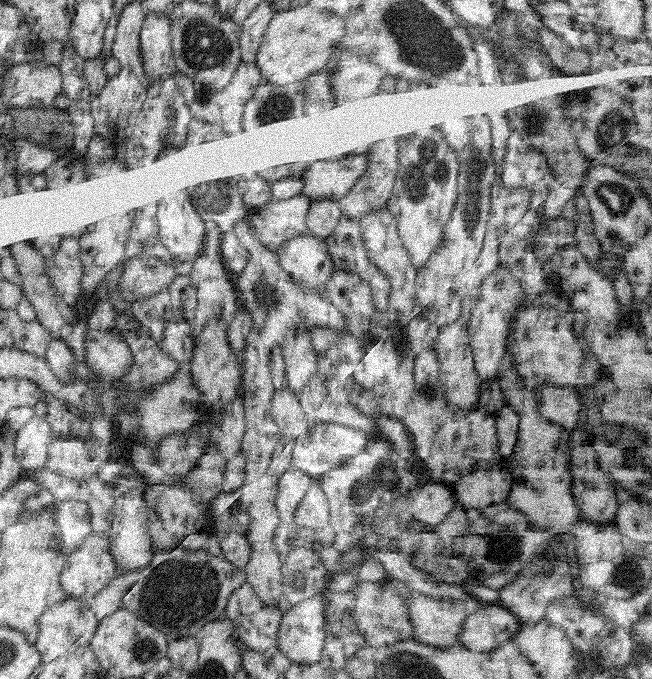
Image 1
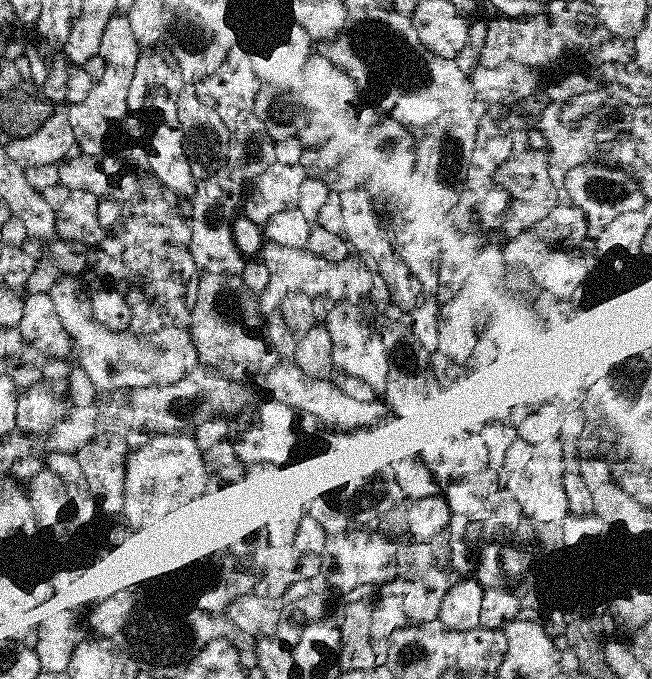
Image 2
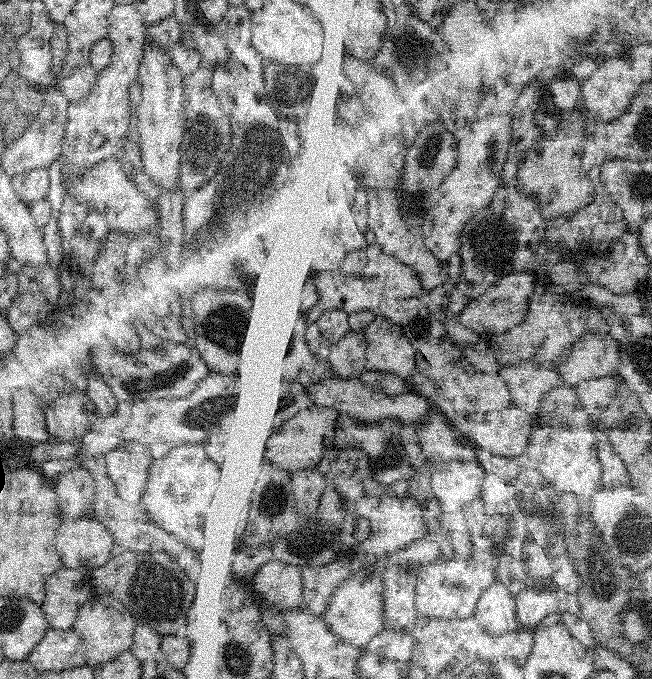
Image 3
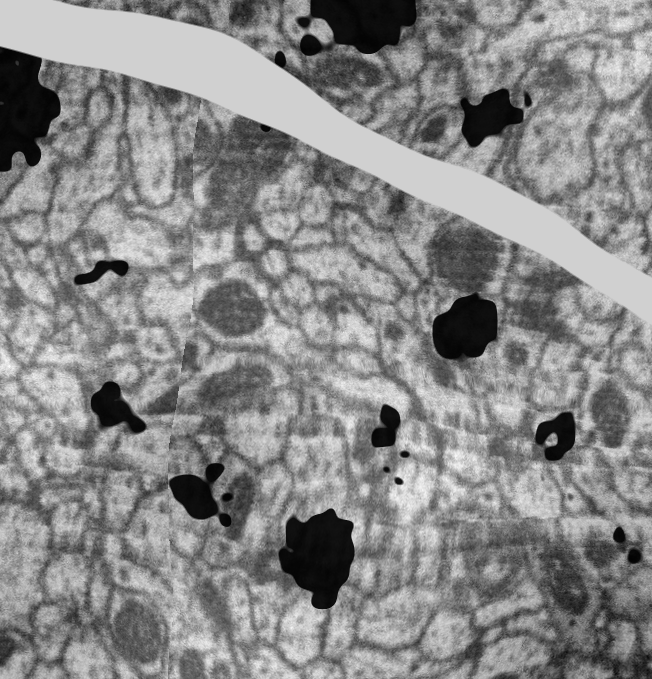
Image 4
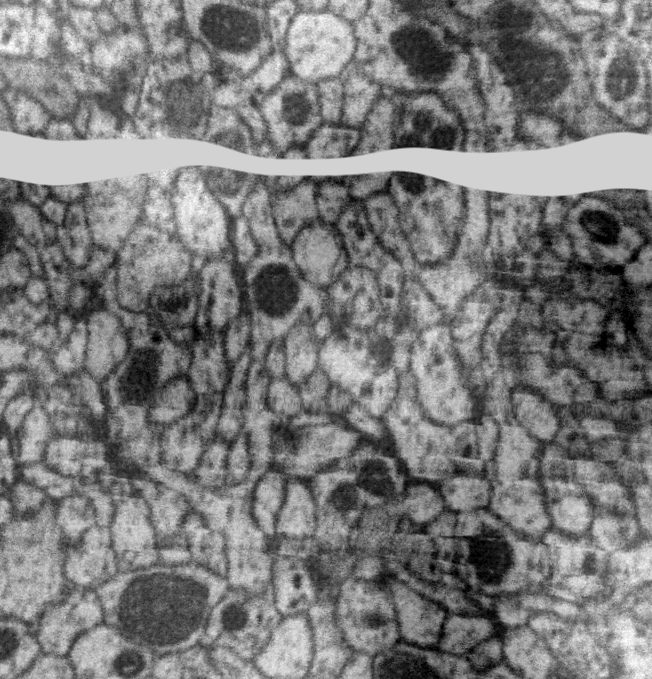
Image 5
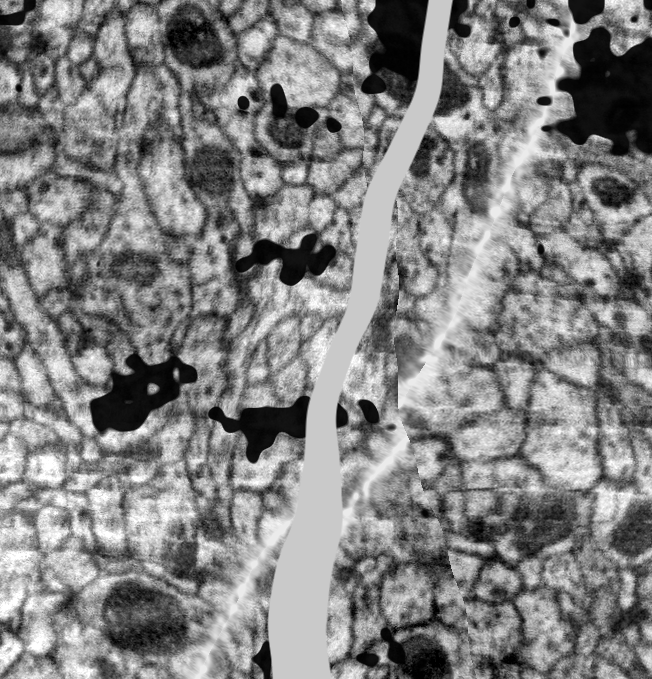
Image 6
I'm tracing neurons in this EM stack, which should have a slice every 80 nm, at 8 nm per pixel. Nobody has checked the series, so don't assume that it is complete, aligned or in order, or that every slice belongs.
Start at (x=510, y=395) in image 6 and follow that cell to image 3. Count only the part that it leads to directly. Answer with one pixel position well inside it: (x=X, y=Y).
(x=528, y=383)

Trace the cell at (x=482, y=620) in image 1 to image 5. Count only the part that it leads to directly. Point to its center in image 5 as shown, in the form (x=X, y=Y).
(x=462, y=632)

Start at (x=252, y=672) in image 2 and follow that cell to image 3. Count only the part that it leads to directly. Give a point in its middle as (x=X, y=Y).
(x=288, y=674)

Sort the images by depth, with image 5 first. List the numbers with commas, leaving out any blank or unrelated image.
5, 1, 6, 2, 3, 4

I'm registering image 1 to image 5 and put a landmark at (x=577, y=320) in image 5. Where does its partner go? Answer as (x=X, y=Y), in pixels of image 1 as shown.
(x=589, y=302)

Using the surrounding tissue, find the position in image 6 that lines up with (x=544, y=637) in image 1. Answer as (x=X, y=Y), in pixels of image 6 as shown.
(x=543, y=597)

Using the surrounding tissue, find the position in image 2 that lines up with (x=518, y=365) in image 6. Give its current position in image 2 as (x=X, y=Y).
(x=496, y=432)

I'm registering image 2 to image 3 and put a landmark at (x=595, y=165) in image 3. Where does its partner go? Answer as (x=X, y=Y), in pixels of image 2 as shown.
(x=562, y=174)

